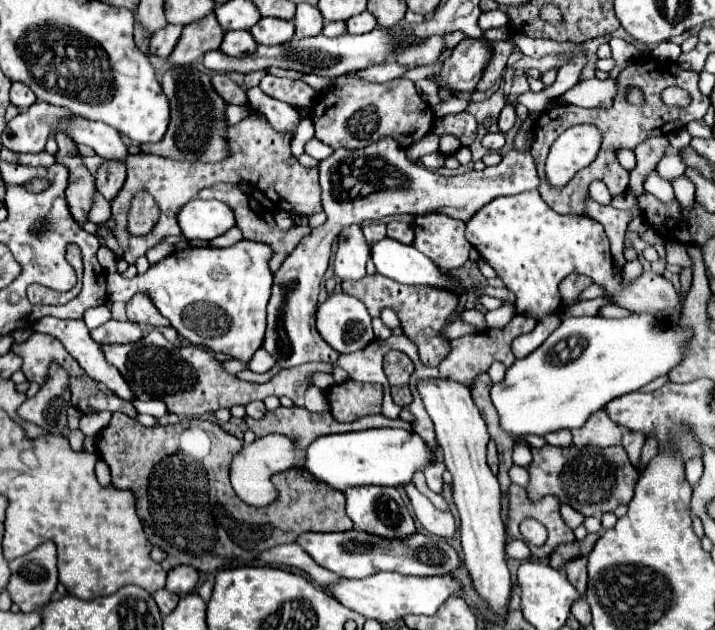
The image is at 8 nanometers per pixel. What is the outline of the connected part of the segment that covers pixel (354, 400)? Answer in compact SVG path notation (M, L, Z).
M347 379L345 383L335 383L327 389L327 401L331 415L337 421L349 423L353 419L381 411L383 387L377 383L359 383Z

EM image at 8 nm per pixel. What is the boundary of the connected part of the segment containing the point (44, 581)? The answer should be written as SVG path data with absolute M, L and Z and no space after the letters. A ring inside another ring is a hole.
M41 543L37 549L9 563L11 579L7 591L21 611L43 607L57 587L57 545Z

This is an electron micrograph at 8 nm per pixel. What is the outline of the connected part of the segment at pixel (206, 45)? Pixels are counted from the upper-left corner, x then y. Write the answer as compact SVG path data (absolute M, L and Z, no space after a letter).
M211 13L203 21L195 21L183 27L179 43L175 45L173 53L167 57L171 67L185 67L197 59L201 59L207 51L219 49L225 31L217 23L215 15Z

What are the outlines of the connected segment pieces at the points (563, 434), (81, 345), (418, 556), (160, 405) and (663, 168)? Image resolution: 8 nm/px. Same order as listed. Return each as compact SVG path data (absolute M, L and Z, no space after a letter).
M555 431L555 433L549 433L549 435L545 435L545 439L547 439L547 443L559 445L559 447L567 447L567 445L573 443L573 441L571 441L571 433L567 433L567 431Z
M43 317L41 321L35 323L33 329L39 331L39 333L49 333L49 335L57 337L57 339L63 343L63 347L77 359L77 363L85 369L85 373L87 373L91 379L95 379L95 381L107 385L107 389L111 389L111 391L113 391L115 395L119 395L121 399L125 399L125 401L135 401L133 391L129 389L127 381L121 377L121 373L119 373L117 369L113 369L113 365L109 365L109 363L105 361L105 355L101 355L101 345L91 339L89 329L87 329L87 325L85 325L83 321L61 321L61 319L55 319L55 317Z
M341 531L341 533L303 533L297 543L325 569L345 577L363 579L381 571L397 571L401 575L445 575L453 573L459 565L457 551L443 539L429 539L423 533L413 533L401 541L385 541L365 531Z
M161 399L139 401L139 403L133 403L133 405L135 405L135 409L139 413L147 413L147 415L153 415L153 417L165 417L165 415L169 415L169 409L167 409L167 405Z
M667 151L665 157L659 161L659 165L657 165L655 171L657 171L657 175L661 179L675 181L677 177L683 177L685 175L685 165L683 165L681 157L675 151Z

